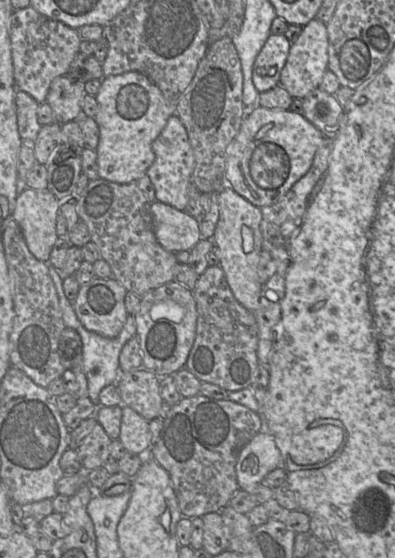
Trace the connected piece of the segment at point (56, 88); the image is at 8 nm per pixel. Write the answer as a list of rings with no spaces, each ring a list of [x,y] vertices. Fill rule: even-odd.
[[[60,76],[51,82],[46,103],[52,108],[56,122],[65,124],[85,115],[82,113],[85,95],[85,82],[73,82],[66,76]]]

